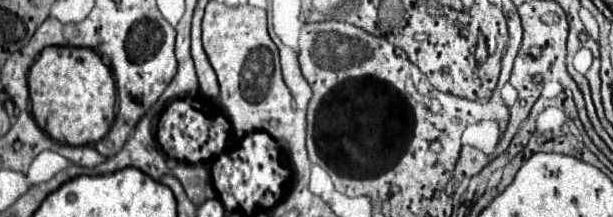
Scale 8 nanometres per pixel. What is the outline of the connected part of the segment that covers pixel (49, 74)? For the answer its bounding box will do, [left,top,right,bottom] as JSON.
[28,47,116,145]

